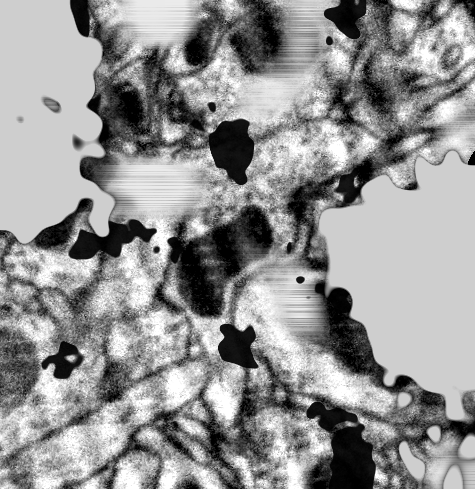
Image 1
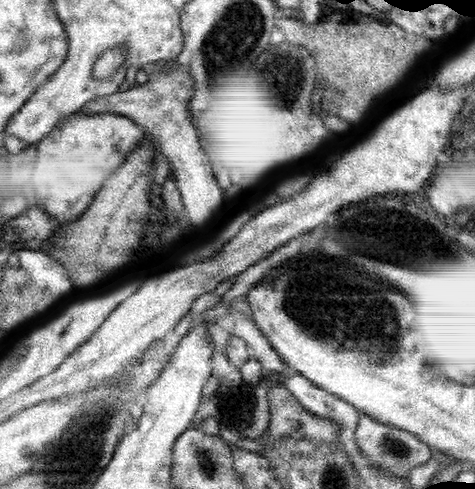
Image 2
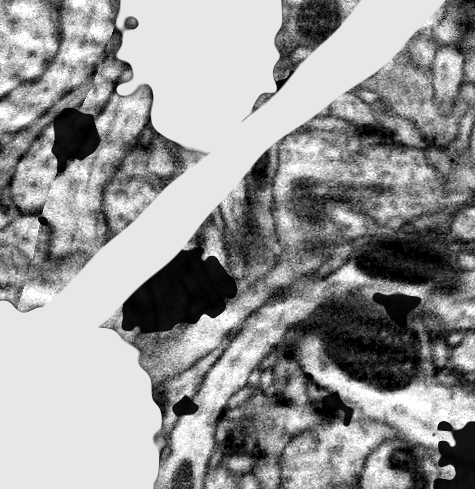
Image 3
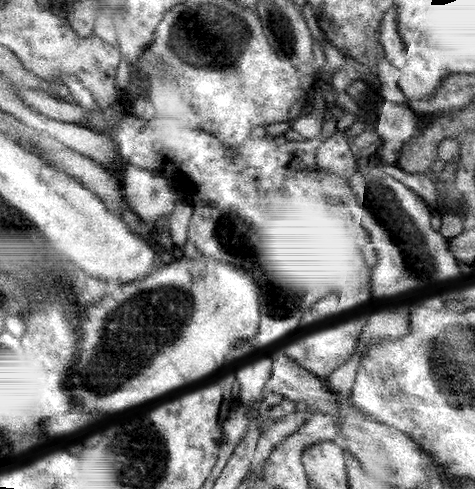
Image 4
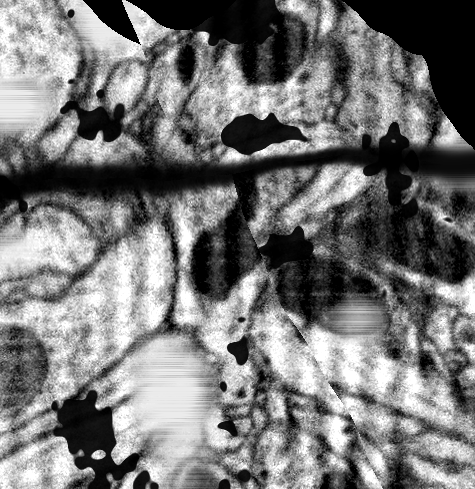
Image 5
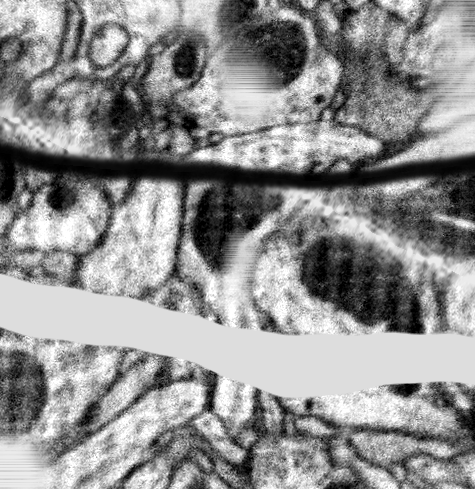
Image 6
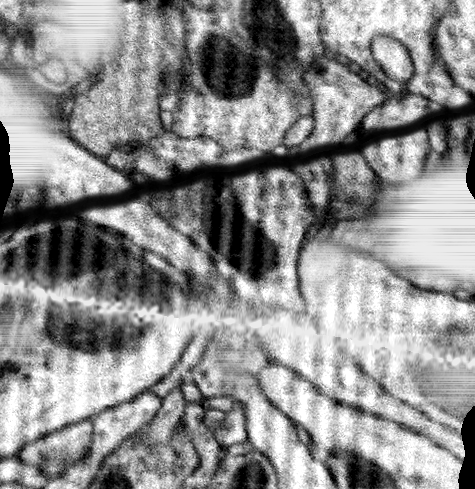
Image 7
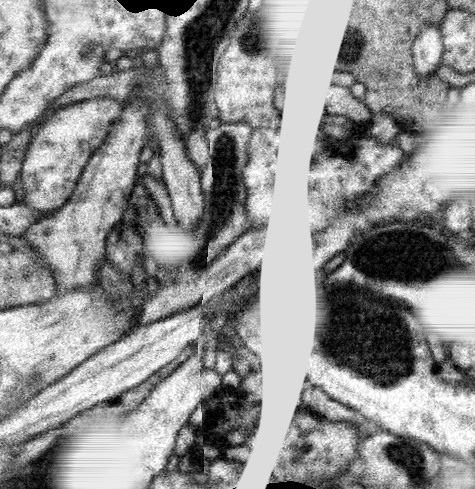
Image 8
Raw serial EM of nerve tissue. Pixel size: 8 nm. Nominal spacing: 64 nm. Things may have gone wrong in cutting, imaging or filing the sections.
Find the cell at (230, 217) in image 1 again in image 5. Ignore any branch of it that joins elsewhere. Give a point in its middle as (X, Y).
(234, 211)

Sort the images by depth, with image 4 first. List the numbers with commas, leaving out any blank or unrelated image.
4, 1, 6, 5, 7, 2, 8, 3

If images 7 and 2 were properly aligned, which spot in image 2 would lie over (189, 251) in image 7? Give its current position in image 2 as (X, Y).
(268, 221)

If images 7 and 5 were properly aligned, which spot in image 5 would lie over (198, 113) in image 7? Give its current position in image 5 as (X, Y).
(301, 98)

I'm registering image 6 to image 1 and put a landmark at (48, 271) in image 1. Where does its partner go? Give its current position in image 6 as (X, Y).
(61, 237)

